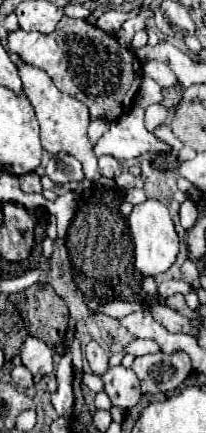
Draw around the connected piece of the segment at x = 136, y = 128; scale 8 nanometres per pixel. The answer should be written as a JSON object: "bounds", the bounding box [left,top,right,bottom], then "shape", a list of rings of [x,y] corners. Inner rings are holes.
{"bounds":[93,107,169,159],"shape":[[[133,107],[119,121],[111,121],[111,129],[93,145],[97,157],[111,155],[115,159],[131,159],[149,151],[167,151],[169,147],[149,133],[143,125],[143,109]]]}

